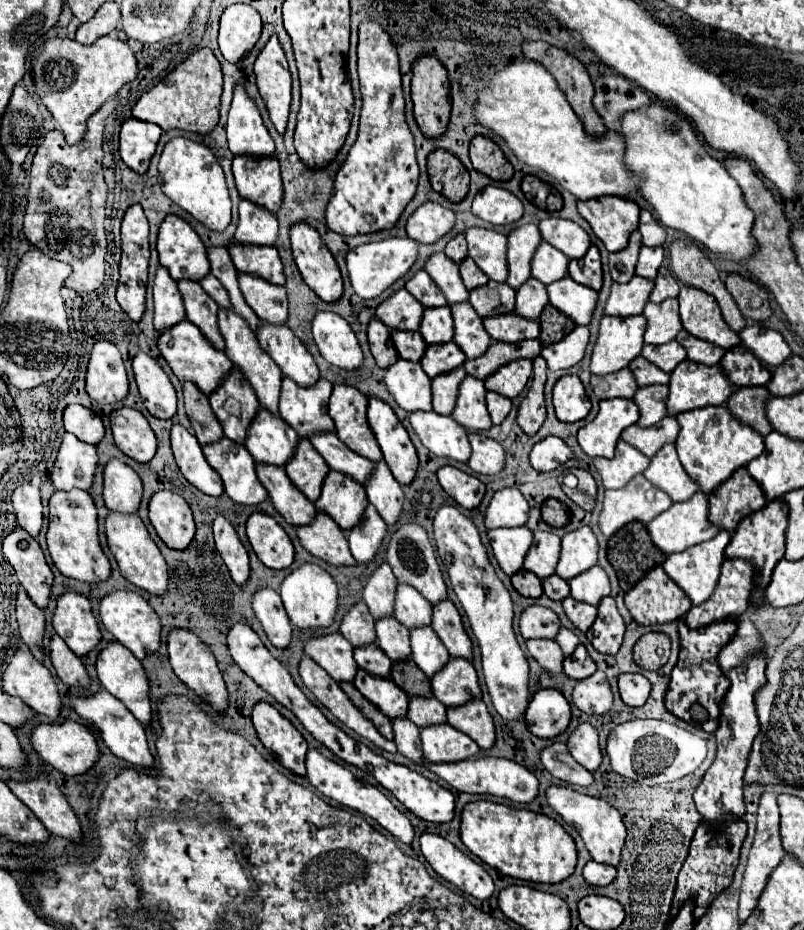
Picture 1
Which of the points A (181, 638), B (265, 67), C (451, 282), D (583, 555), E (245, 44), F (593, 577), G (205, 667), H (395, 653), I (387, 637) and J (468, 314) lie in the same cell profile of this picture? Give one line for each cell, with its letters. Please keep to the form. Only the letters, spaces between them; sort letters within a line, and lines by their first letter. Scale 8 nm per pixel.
A G
B
C
D
E
F
H I
J

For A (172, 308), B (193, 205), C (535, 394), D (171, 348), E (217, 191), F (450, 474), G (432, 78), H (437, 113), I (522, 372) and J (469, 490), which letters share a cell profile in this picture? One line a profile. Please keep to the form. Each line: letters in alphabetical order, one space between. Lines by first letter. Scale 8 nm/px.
A
B E
C
D
F J
G H
I

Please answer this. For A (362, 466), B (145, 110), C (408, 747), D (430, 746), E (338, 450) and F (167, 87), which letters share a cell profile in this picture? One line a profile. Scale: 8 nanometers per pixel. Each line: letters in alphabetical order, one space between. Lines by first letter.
A E
B F
C
D

